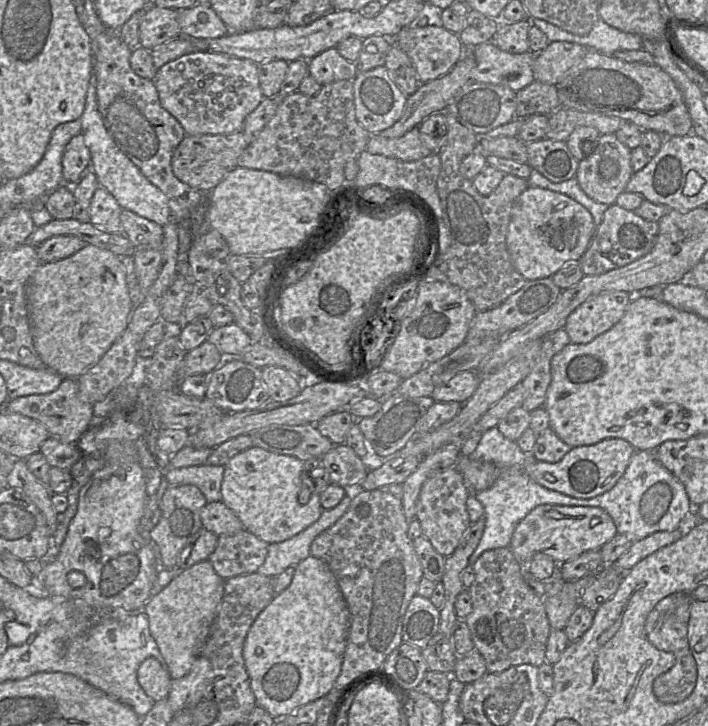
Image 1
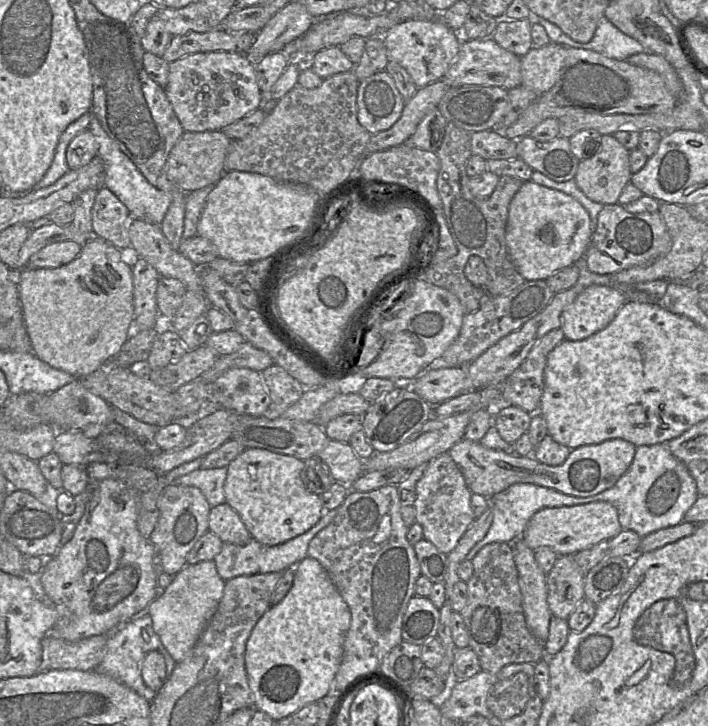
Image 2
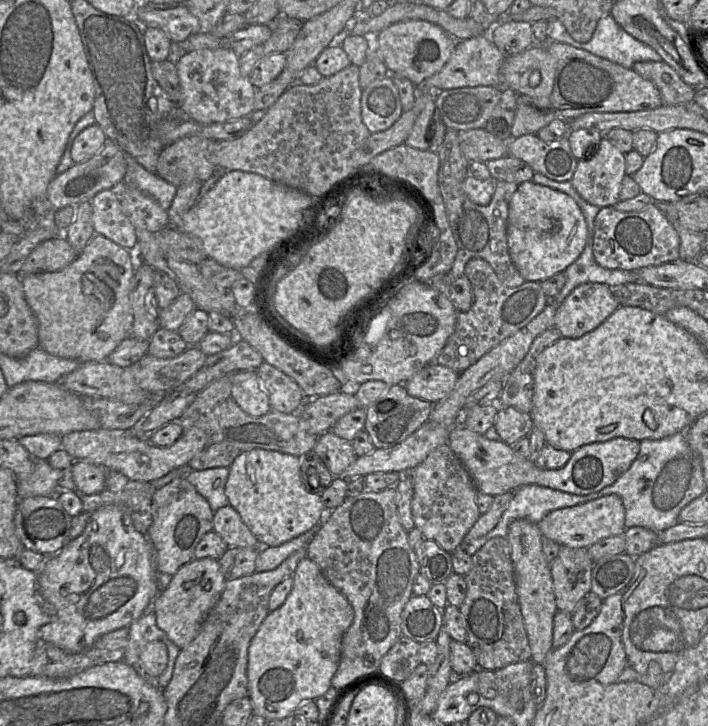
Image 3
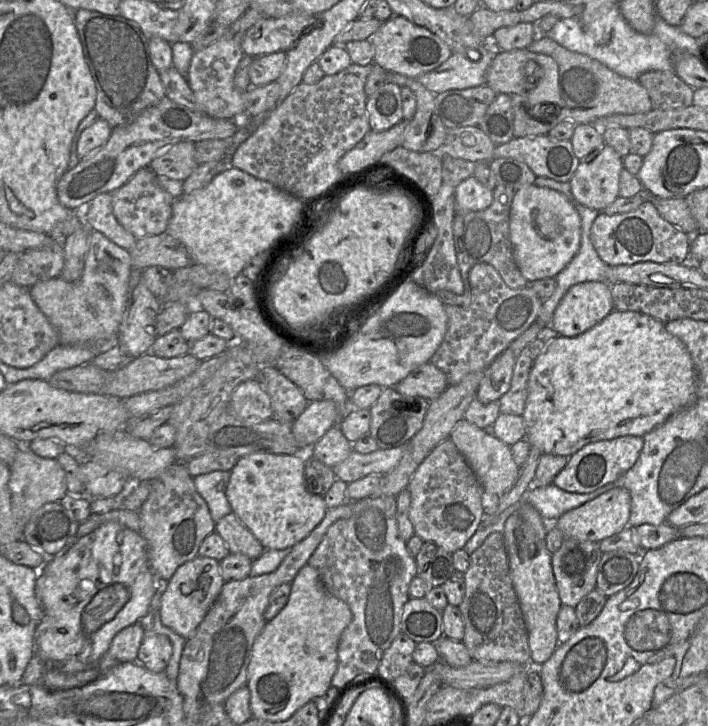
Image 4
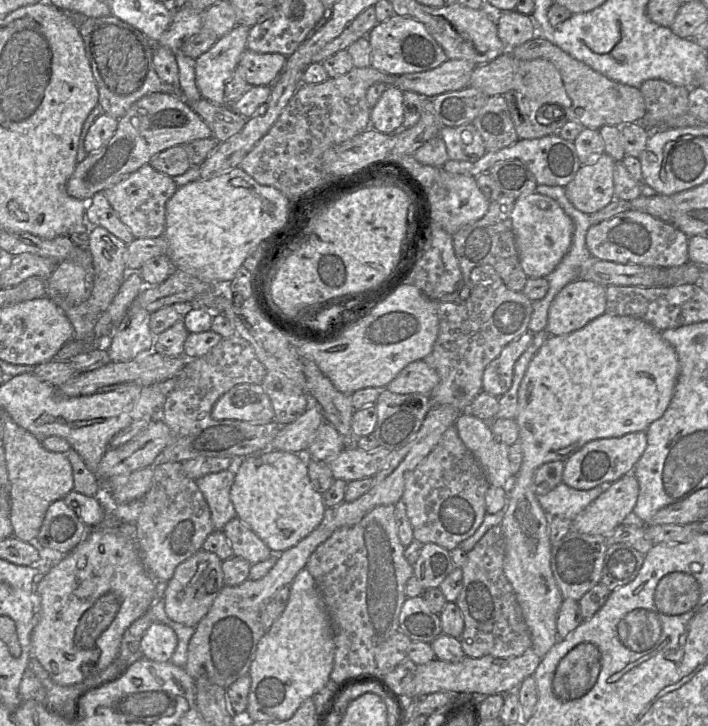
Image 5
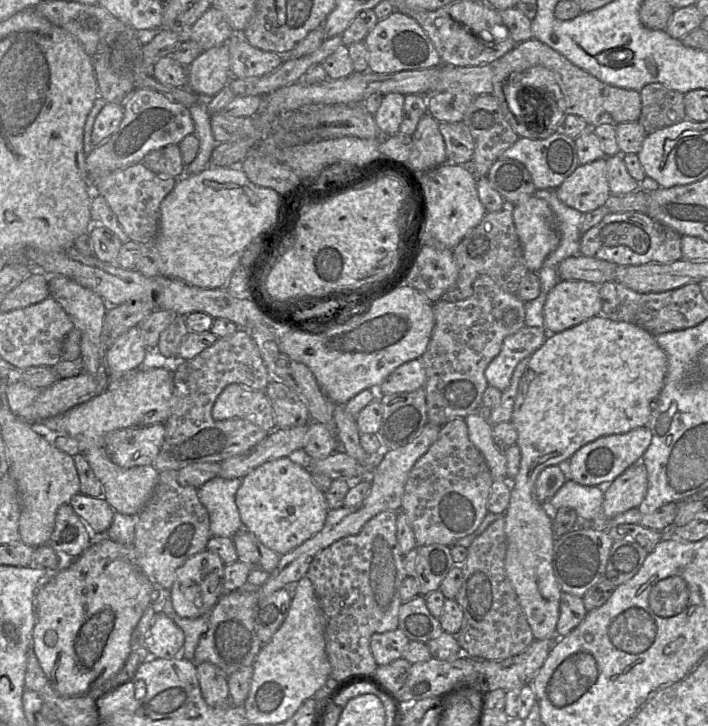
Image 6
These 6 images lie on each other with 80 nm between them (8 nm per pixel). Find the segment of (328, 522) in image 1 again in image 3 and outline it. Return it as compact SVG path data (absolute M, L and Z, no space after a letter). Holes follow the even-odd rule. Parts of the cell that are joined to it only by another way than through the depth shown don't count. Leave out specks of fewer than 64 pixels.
M319 522L307 532L279 546L261 547L256 558L256 572L265 572L277 568L293 552L307 546L322 525Z

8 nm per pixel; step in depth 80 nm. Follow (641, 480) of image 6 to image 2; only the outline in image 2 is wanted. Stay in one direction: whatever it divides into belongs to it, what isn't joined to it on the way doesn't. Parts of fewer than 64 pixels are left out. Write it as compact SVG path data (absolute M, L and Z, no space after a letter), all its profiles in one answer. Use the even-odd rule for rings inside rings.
M597 501L575 506L543 508L532 516L520 538L533 550L545 546L558 556L574 555L602 541L613 539L622 530L616 507L609 502Z

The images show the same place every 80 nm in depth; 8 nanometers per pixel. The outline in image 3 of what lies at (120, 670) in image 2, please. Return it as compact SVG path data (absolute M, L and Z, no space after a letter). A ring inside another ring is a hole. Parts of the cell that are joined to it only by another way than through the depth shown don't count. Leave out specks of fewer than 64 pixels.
M151 607L140 618L128 626L128 631L128 645L122 661L132 666L143 678L148 677L140 661L140 654L143 648L152 641L161 641L167 646L167 666L156 679L156 685L161 689L165 688L172 678L174 664L180 649L157 626L156 616Z

